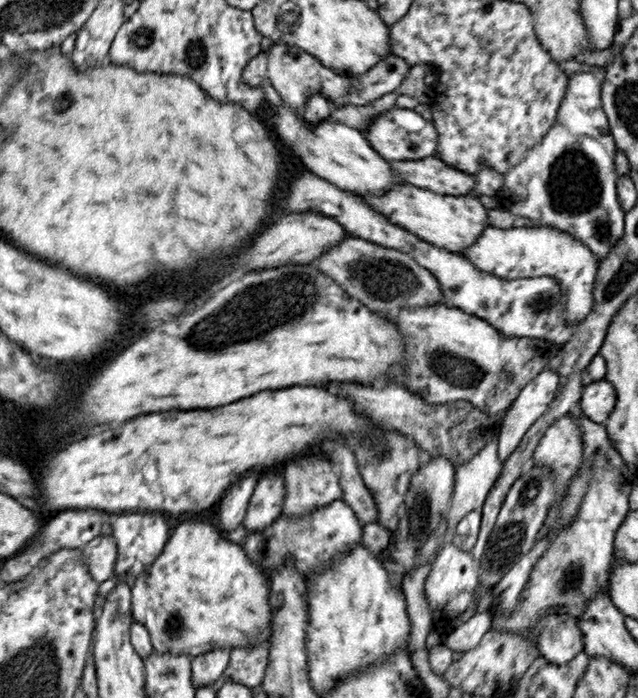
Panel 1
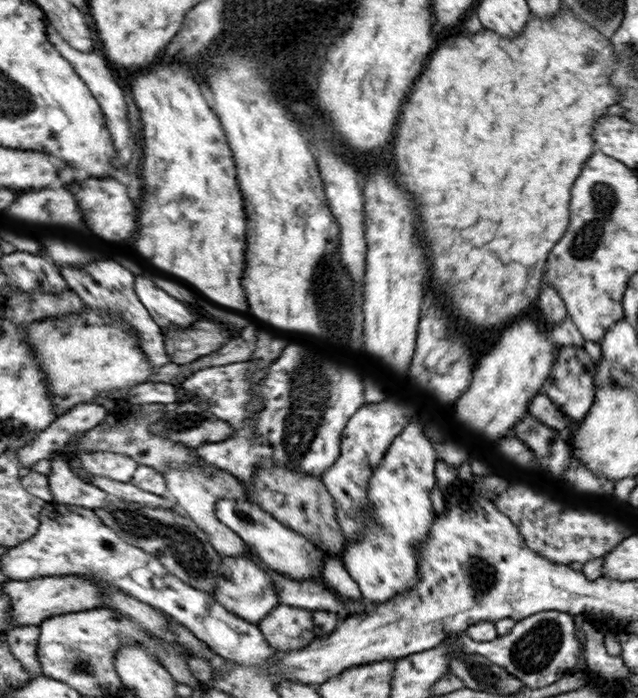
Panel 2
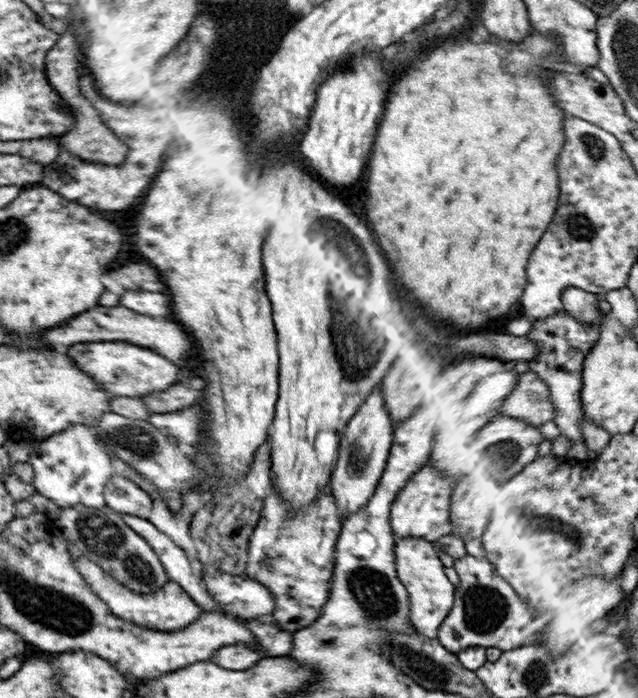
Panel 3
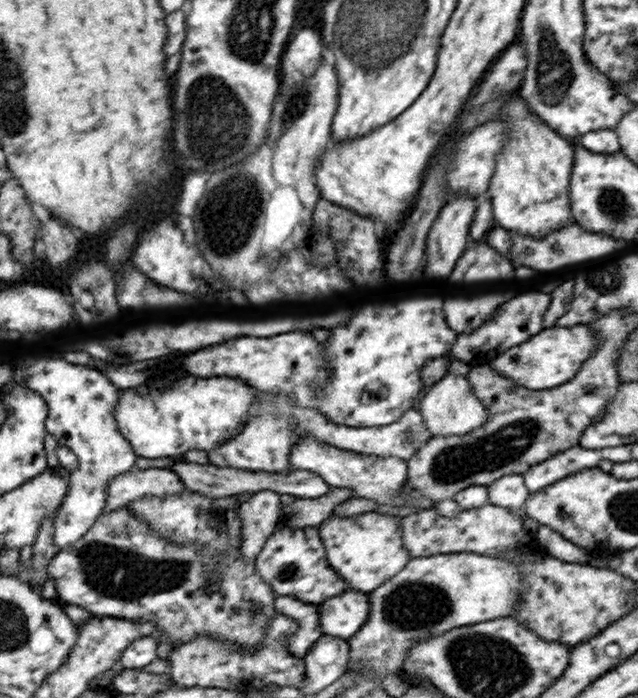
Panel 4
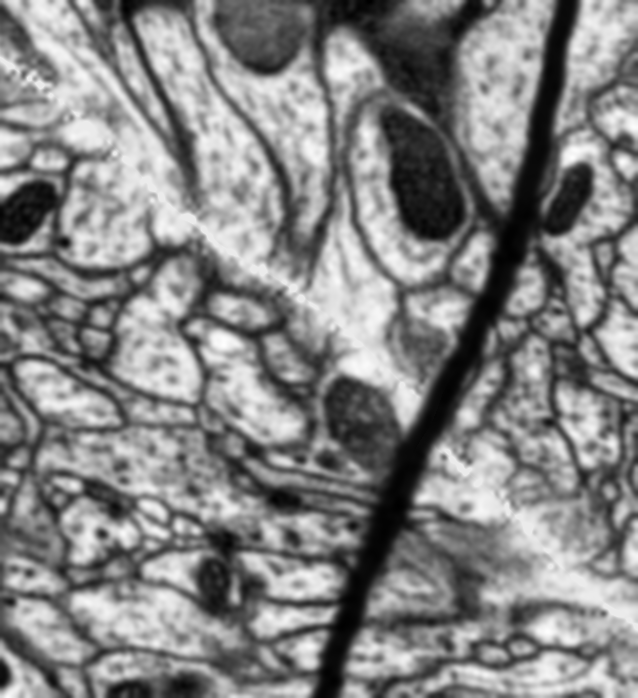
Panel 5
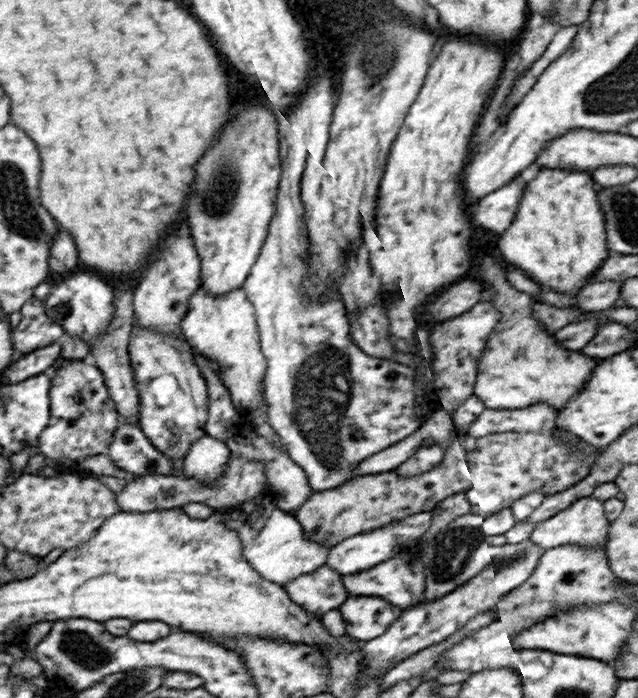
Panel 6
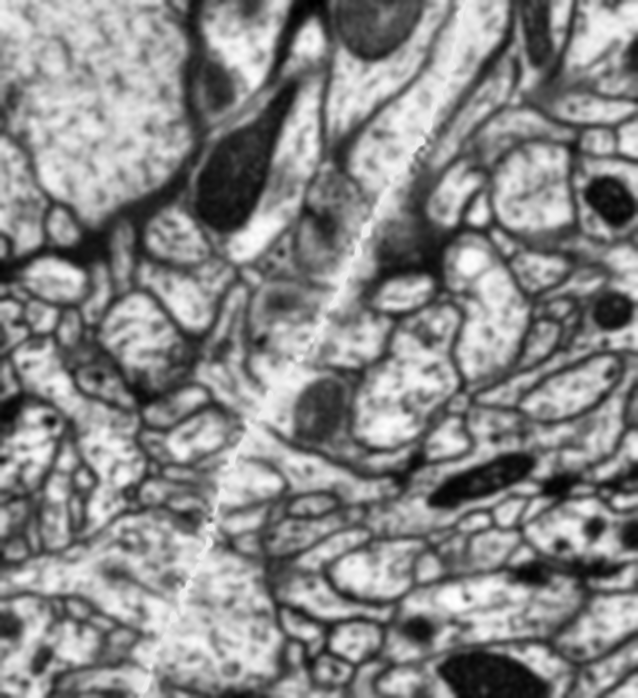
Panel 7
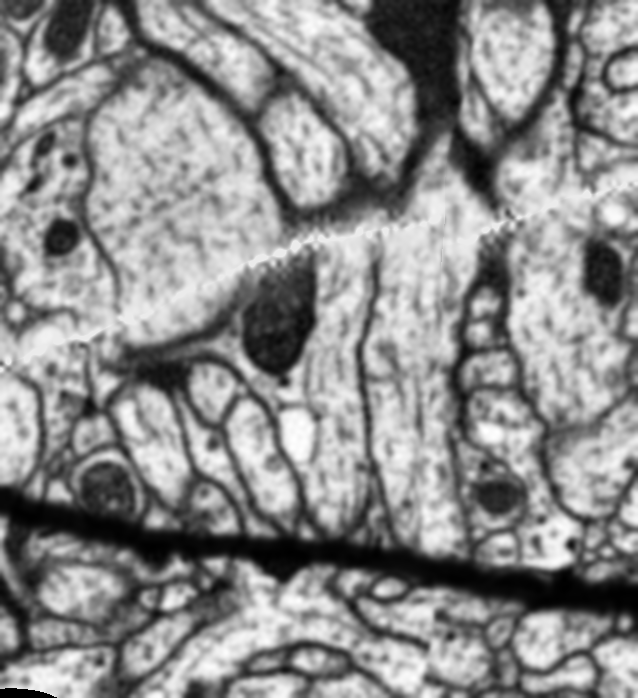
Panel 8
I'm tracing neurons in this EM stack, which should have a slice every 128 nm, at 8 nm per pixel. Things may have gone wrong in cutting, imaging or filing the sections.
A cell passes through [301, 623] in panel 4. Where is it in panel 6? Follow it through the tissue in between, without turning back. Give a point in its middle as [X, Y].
[321, 591]

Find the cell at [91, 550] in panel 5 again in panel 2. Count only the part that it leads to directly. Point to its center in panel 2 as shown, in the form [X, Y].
[68, 489]

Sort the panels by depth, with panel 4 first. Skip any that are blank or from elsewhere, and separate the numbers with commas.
4, 7, 5, 6, 2, 1, 3, 8

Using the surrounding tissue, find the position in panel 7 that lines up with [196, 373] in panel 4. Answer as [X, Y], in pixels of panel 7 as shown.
[205, 392]

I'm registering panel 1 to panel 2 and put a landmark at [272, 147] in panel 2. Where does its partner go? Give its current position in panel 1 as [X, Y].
[85, 395]

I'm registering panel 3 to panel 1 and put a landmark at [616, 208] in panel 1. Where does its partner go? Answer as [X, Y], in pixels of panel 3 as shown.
[467, 648]

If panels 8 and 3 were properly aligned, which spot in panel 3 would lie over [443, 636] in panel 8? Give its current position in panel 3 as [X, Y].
[173, 674]

